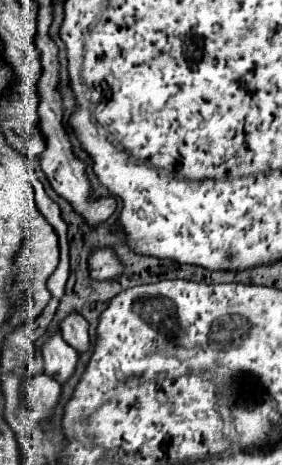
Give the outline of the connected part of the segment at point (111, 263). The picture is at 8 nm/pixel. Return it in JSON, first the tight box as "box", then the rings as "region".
{"box":[89,249,123,279],"region":[[[95,249],[89,259],[89,265],[91,265],[91,277],[95,279],[113,279],[123,271],[111,249]]]}

